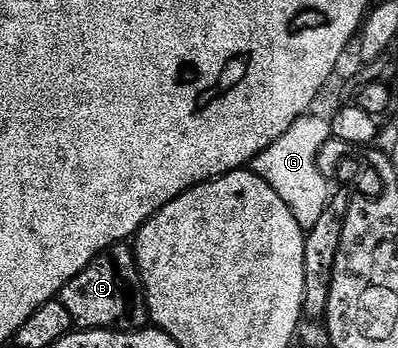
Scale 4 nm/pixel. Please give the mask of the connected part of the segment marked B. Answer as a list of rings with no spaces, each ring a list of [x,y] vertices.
[[[130,243],[115,244],[102,252],[77,278],[63,287],[61,299],[65,310],[69,310],[71,323],[76,329],[110,328],[120,332],[133,332],[148,327],[147,299],[143,279],[135,261]]]

